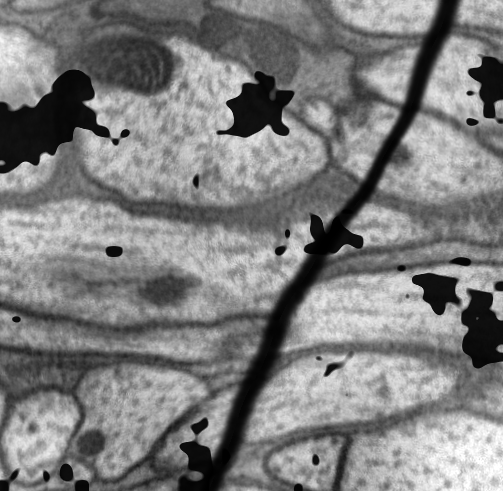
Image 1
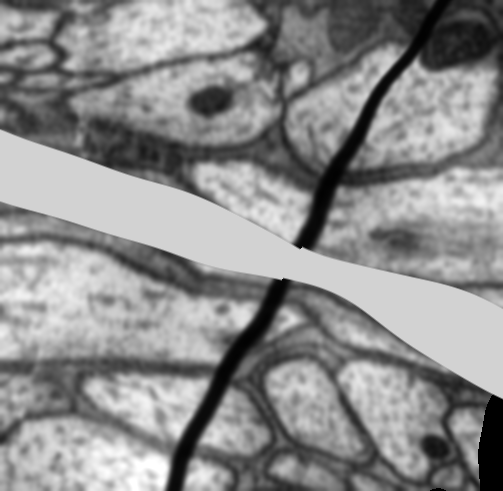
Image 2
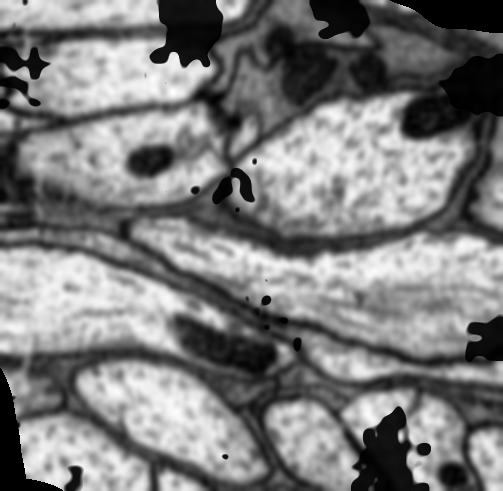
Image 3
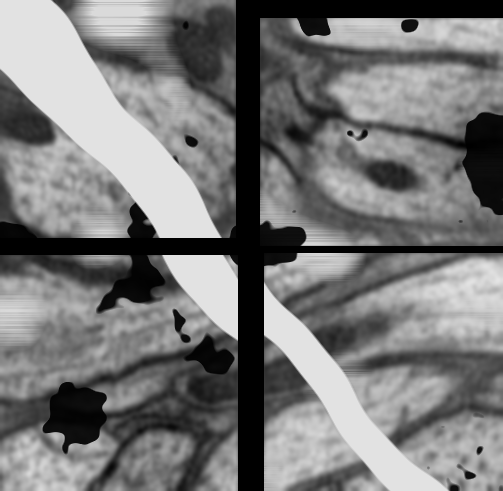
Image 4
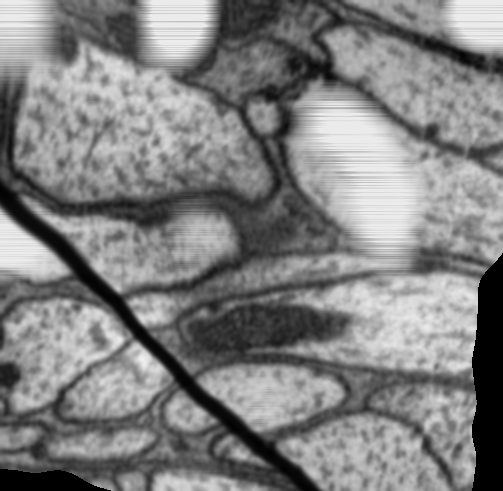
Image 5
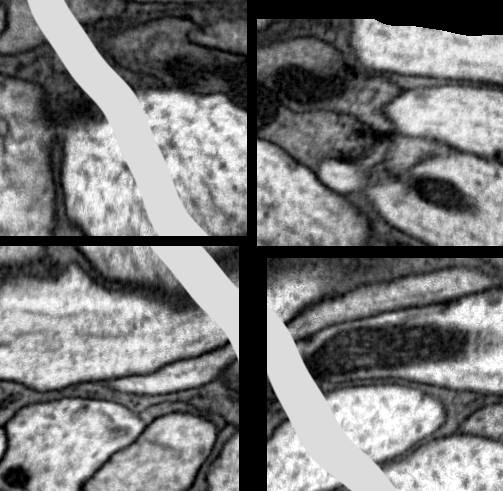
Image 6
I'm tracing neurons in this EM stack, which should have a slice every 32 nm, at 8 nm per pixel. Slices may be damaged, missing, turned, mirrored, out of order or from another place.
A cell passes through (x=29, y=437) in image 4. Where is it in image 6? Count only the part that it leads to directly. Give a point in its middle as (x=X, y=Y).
(x=55, y=440)

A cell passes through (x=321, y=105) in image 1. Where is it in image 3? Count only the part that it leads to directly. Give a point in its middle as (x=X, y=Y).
(x=241, y=137)

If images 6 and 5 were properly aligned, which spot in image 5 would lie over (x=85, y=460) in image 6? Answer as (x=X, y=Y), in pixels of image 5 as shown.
(x=69, y=367)

